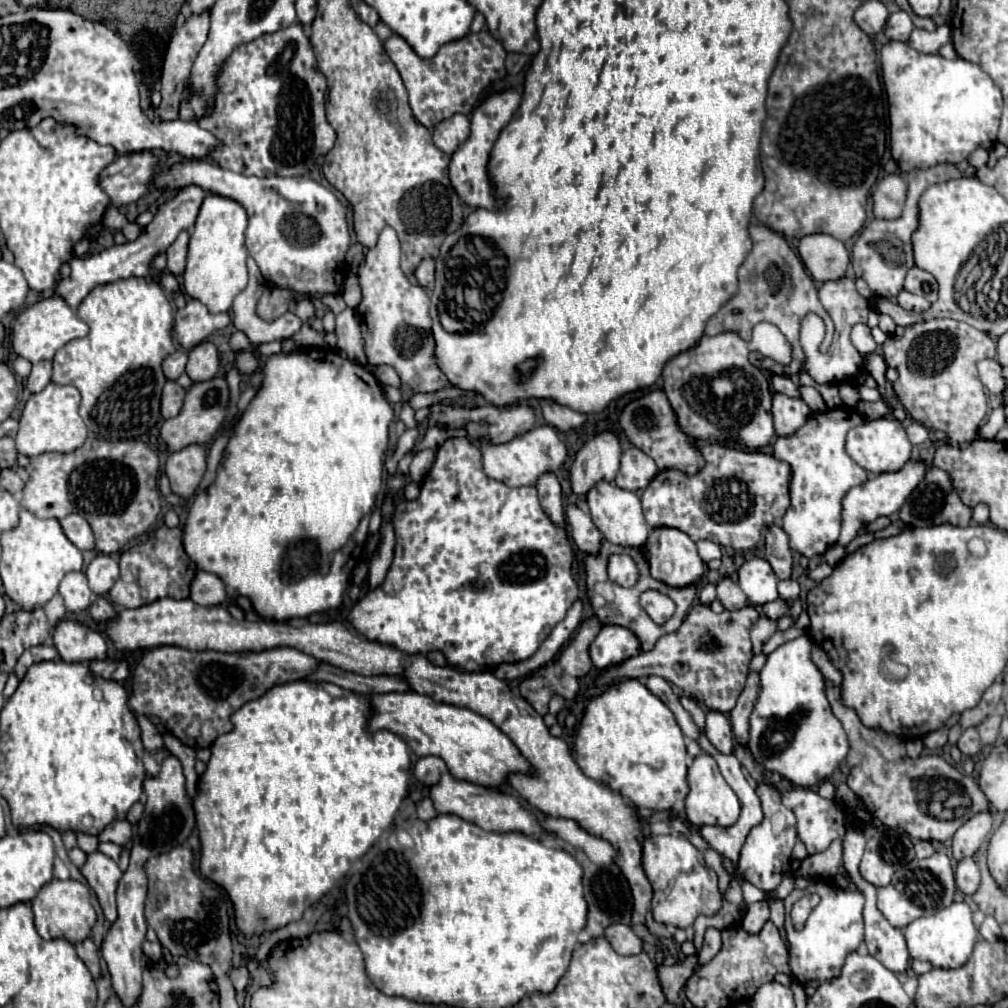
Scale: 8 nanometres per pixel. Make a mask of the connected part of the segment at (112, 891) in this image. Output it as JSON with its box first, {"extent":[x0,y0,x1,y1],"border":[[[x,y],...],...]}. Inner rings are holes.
{"extent":[82,852,122,922],"border":[[[92,852],[86,858],[86,864],[82,866],[82,876],[90,884],[90,888],[96,892],[98,902],[104,910],[104,916],[108,922],[116,920],[116,886],[118,878],[122,876],[118,864],[104,856],[102,852]]]}

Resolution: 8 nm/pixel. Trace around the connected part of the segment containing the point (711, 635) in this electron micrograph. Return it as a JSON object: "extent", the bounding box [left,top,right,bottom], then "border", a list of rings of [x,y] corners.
{"extent":[594,604,758,714],"border":[[[696,604],[684,618],[682,626],[672,632],[664,634],[656,646],[648,652],[638,652],[636,656],[626,658],[620,664],[610,666],[608,670],[600,672],[594,680],[596,686],[612,684],[614,680],[624,678],[648,678],[652,674],[662,676],[682,688],[688,696],[696,698],[710,710],[718,710],[722,714],[728,714],[744,688],[746,682],[746,670],[752,660],[752,642],[750,642],[750,628],[752,620],[758,620],[756,606],[744,606],[742,610],[734,612],[712,612],[710,606]]]}

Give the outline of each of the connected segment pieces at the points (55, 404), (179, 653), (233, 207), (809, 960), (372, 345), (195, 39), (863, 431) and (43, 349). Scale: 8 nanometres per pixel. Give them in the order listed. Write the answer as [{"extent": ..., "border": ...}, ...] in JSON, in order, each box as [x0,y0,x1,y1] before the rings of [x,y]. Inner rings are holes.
[{"extent":[16,384,88,456],"border":[[[48,384],[42,392],[32,394],[20,416],[20,430],[16,434],[16,448],[24,456],[38,456],[44,452],[74,452],[78,450],[86,436],[88,428],[78,414],[80,394],[74,386]]]},{"extent":[130,646,320,748],"border":[[[158,646],[148,650],[134,670],[130,708],[136,714],[158,716],[162,724],[190,748],[210,748],[220,734],[232,730],[230,714],[246,702],[260,698],[278,684],[308,678],[320,660],[296,648],[264,652],[194,652],[180,646]]]},{"extent":[184,192,248,312],"border":[[[208,192],[200,214],[196,218],[194,232],[190,234],[190,250],[188,250],[188,264],[184,270],[184,292],[192,298],[198,298],[202,304],[208,306],[210,312],[226,312],[232,308],[232,300],[238,292],[246,288],[248,270],[246,258],[248,250],[244,246],[244,232],[248,226],[248,216],[242,204],[236,200],[224,198],[220,194]]]},{"extent":[786,882,864,984],"border":[[[812,882],[806,892],[816,892],[820,896],[820,904],[812,910],[802,930],[794,930],[790,922],[790,912],[786,912],[786,932],[792,946],[790,968],[800,984],[808,984],[812,980],[824,982],[836,978],[842,970],[846,954],[850,950],[856,950],[864,940],[864,922],[862,922],[864,898],[858,890],[842,890],[830,886],[828,882]]]},{"extent":[356,226,448,392],"border":[[[390,226],[382,230],[378,244],[368,250],[364,264],[358,270],[362,302],[356,306],[358,322],[362,326],[362,336],[366,344],[366,356],[370,364],[388,364],[392,366],[402,384],[418,392],[436,392],[448,386],[448,378],[438,366],[436,360],[436,342],[432,336],[432,318],[430,318],[430,298],[428,292],[410,284],[410,280],[400,270],[400,242]]]},{"extent":[158,12,210,120],"border":[[[202,12],[200,16],[188,14],[184,18],[182,28],[176,30],[176,34],[174,34],[174,38],[170,42],[166,60],[164,60],[164,70],[162,70],[162,90],[160,90],[162,92],[162,102],[158,106],[158,116],[162,120],[178,120],[178,108],[180,108],[180,100],[182,100],[182,90],[184,90],[184,84],[186,84],[186,80],[190,76],[190,68],[194,64],[194,58],[198,56],[198,50],[206,42],[208,28],[210,28],[208,12]]]},{"extent":[846,416,912,474],"border":[[[884,416],[878,420],[866,420],[864,424],[850,428],[846,436],[846,452],[864,470],[882,474],[882,472],[900,470],[912,458],[912,444],[906,438],[902,424],[892,416]]]},{"extent":[12,294,88,364],"border":[[[52,294],[50,298],[44,298],[18,314],[12,326],[12,348],[18,356],[34,364],[40,360],[52,360],[56,350],[60,350],[66,342],[74,338],[84,338],[86,334],[88,334],[88,324],[78,318],[78,314],[64,302],[62,296]]]}]

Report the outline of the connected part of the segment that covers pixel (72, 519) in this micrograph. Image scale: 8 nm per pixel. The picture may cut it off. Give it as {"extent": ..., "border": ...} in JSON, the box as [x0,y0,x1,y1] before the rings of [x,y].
{"extent":[60,514,94,552],"border":[[[68,514],[66,518],[60,520],[64,534],[74,542],[82,552],[94,548],[94,534],[90,524],[80,516],[80,514]]]}

